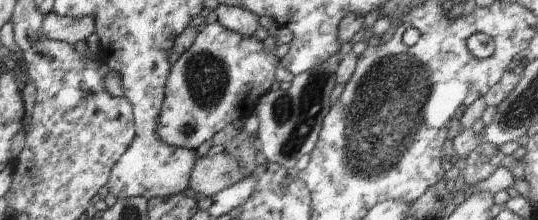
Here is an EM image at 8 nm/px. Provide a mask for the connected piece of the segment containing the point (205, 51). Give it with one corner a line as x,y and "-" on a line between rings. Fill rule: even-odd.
217,21
199,30
193,46
170,68
156,136
174,148
198,151
201,144
212,139
222,128
240,118
253,115
256,100
275,81
276,68
283,63
255,36
242,38

